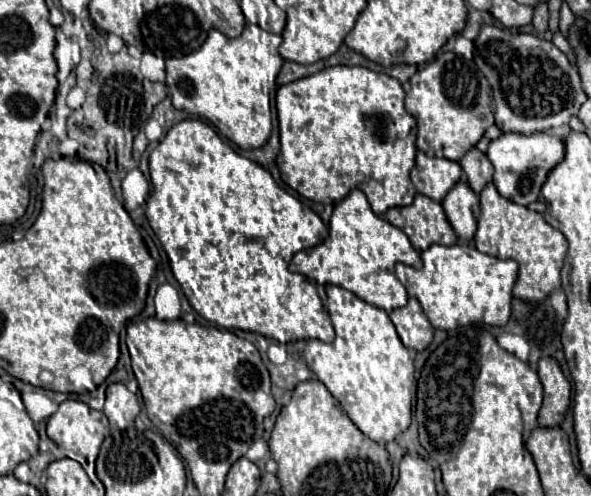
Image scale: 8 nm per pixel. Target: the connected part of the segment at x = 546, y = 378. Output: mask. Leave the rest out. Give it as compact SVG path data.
M551 357L539 359L537 373L545 389L543 405L539 411L539 425L541 427L559 427L569 407L571 385L565 379L557 359L551 359Z

